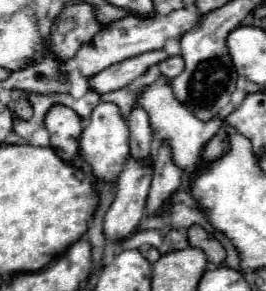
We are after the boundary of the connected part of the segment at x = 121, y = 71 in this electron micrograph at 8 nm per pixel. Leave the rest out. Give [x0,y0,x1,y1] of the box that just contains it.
[90,51,168,95]

